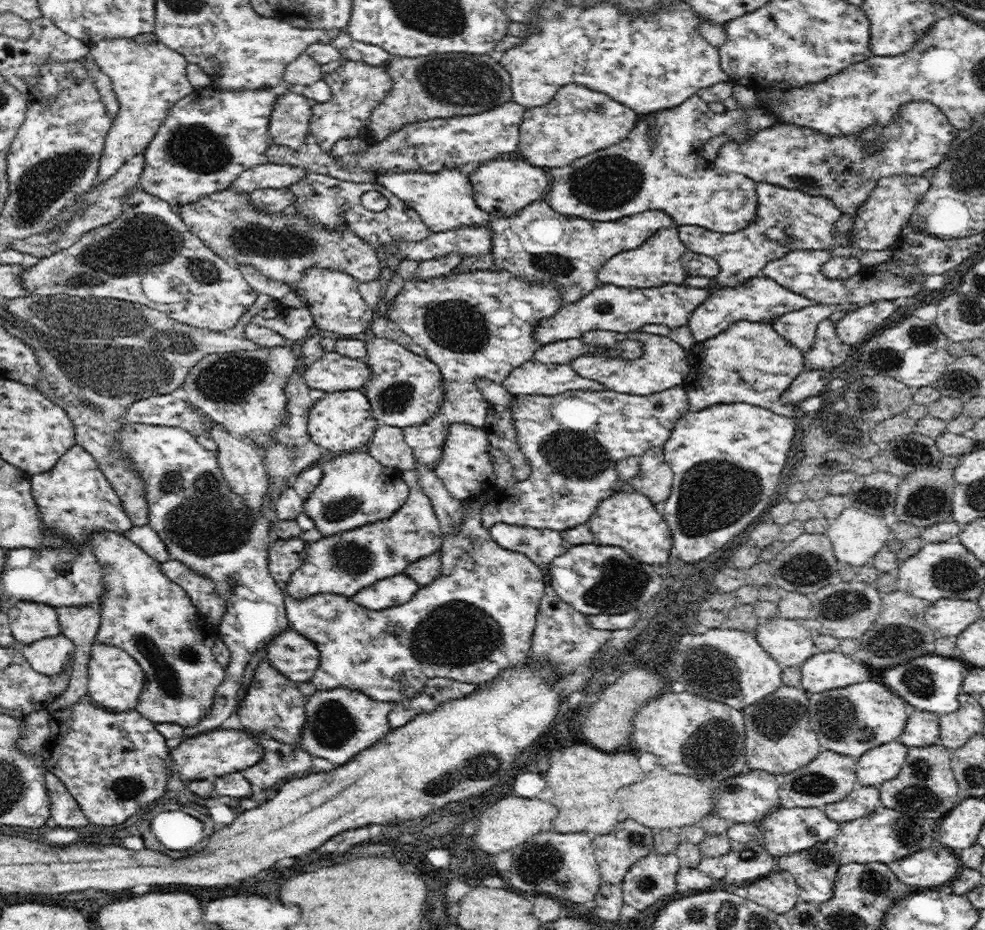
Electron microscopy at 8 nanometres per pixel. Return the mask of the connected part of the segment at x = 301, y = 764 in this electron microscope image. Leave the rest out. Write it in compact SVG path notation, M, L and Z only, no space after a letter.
M266 733L257 736L257 742L263 750L262 758L243 772L251 786L270 788L280 780L302 778L306 772L314 772L313 757L298 744L284 744Z

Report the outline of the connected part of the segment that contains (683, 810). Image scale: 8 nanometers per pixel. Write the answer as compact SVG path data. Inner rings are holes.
M658 766L638 784L632 784L624 792L624 812L628 818L651 829L677 829L681 826L696 825L703 816L713 813L713 790L704 780L688 775L670 774L666 768Z

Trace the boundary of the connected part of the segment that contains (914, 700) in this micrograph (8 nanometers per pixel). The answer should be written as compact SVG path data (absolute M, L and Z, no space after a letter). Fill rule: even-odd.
M922 656L913 658L904 664L885 669L884 680L880 680L892 693L901 696L909 709L933 712L938 715L950 714L959 707L959 694L962 692L966 666L961 658L944 658L944 656Z

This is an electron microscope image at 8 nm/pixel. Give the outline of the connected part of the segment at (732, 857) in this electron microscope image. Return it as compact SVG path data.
M731 840L731 851L719 859L726 867L728 878L737 886L747 886L777 870L776 858L770 856L762 840L746 843Z

